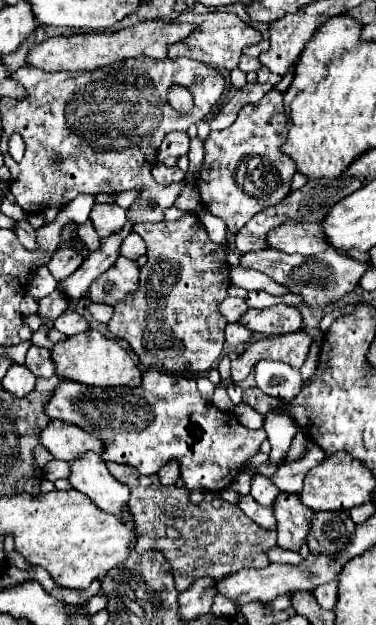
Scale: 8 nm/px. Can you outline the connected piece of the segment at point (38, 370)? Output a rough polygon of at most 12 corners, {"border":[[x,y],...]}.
{"border":[[31,345],[25,365],[35,377],[53,377],[55,363],[43,347]]}

